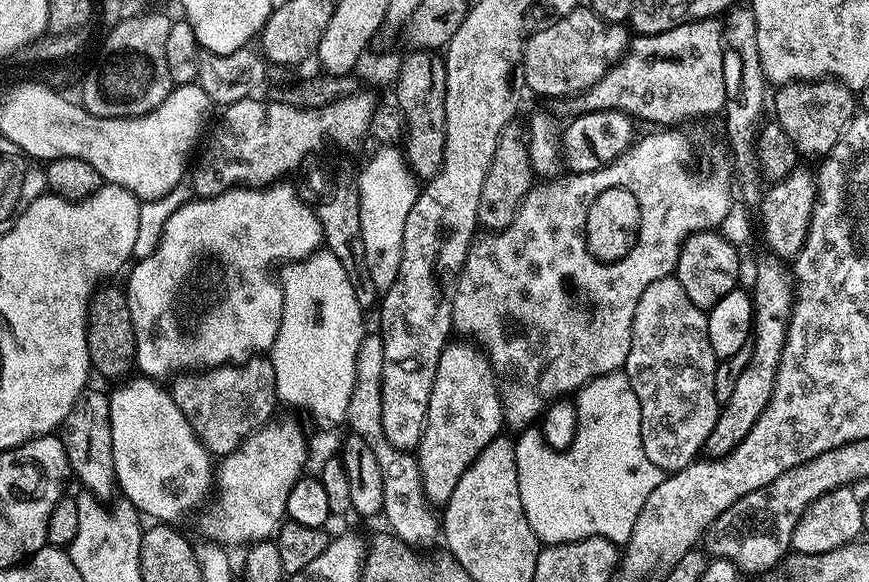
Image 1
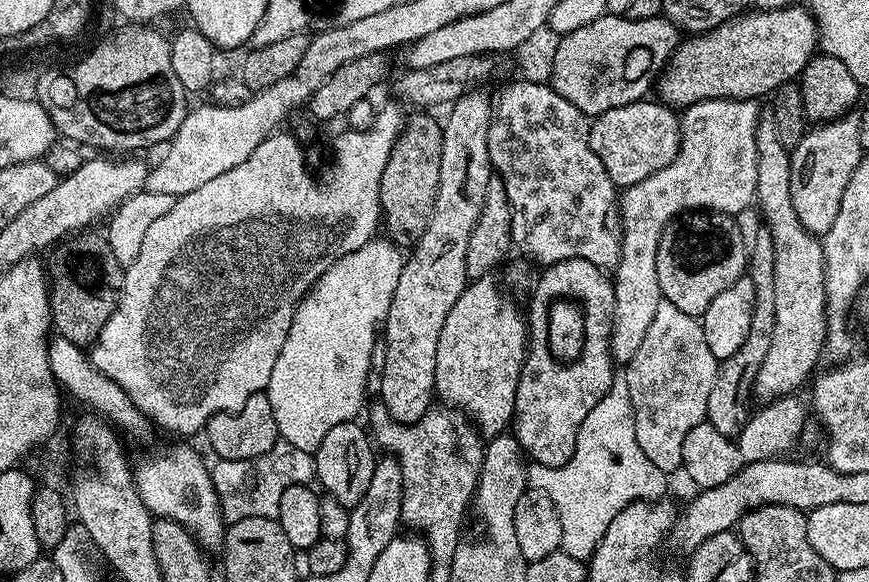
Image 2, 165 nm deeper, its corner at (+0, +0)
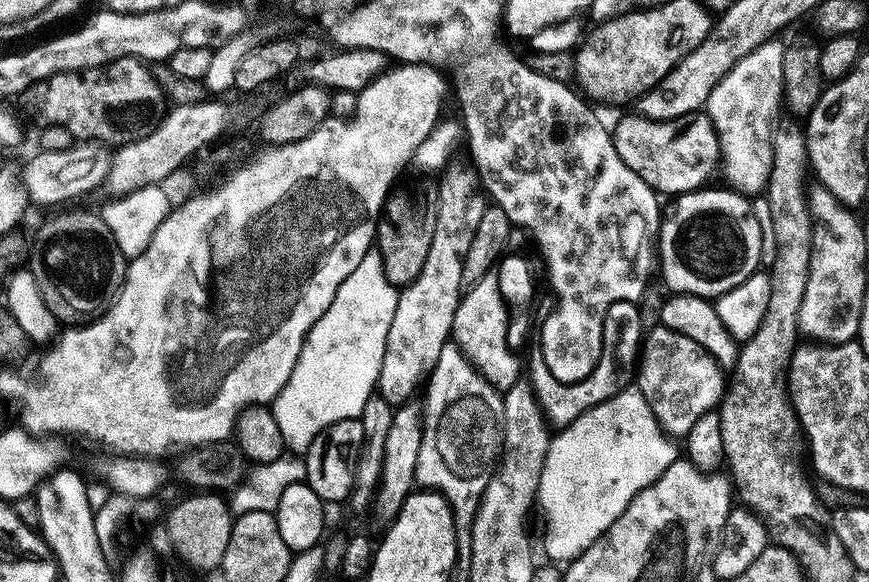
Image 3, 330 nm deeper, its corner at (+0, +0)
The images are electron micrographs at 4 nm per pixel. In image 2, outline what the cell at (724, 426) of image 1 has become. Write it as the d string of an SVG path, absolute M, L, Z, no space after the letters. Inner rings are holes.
M764 114L759 117L757 122L757 190L755 203L758 205L758 211L762 217L763 223L770 229L772 232L772 241L776 247L776 261L774 262L774 339L770 342L770 350L766 350L766 358L762 360L762 366L758 370L756 375L756 381L752 383L752 390L755 396L755 399L758 401L764 400L763 402L771 402L773 400L779 400L782 396L787 396L789 394L795 393L796 388L800 388L809 383L812 367L815 366L816 362L820 358L822 353L826 348L826 333L828 331L828 314L826 302L826 286L824 285L824 246L823 243L817 237L813 236L811 232L806 230L806 226L802 226L802 222L798 218L798 214L794 214L794 206L790 202L790 162L788 157L790 155L789 149L786 149L782 146L782 142L778 138L778 130L774 126L774 118L770 114Z

